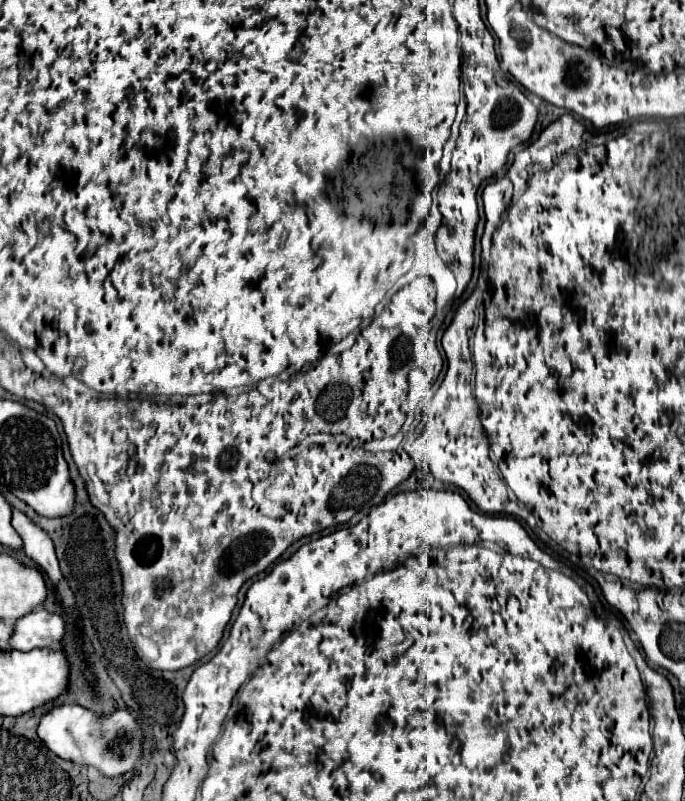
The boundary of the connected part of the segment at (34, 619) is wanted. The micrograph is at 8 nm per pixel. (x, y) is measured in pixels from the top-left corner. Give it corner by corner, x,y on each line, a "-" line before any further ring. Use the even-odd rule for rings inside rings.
33,609
27,617
19,617
13,623
11,649
29,651
51,647
57,649
61,637
65,635
65,621
59,613
49,613
45,609

